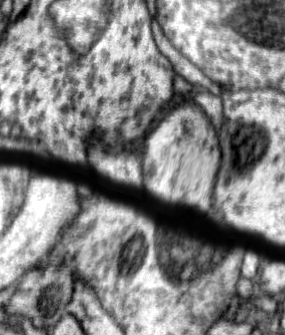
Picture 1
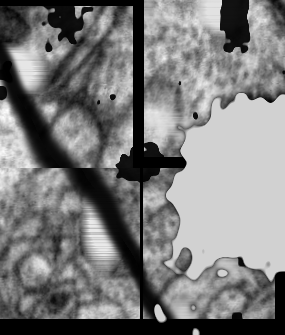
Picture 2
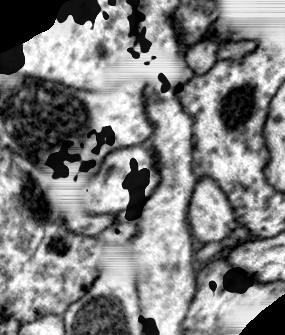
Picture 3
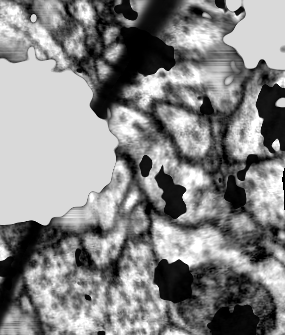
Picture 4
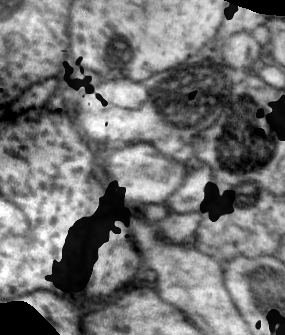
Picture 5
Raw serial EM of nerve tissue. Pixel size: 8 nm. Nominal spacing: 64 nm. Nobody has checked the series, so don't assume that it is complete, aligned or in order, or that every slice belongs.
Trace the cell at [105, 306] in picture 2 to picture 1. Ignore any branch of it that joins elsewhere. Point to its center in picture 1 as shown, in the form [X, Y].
[222, 333]

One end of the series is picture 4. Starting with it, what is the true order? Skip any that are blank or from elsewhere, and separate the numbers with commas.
4, 3, 5, 1, 2

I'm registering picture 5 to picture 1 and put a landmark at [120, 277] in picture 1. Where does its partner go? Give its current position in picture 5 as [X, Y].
[260, 206]

